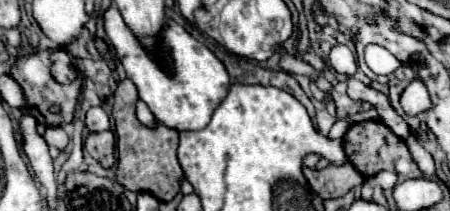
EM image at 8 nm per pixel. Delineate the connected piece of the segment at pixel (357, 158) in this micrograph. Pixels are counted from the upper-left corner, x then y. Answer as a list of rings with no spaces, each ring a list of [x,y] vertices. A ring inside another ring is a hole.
[[[372,122],[372,138],[362,136],[358,140],[350,140],[350,136],[346,136],[344,142],[348,152],[354,152],[348,154],[350,162],[366,178],[378,174],[380,170],[394,170],[402,180],[420,176],[420,168],[408,152],[404,140],[400,140],[380,122]]]

